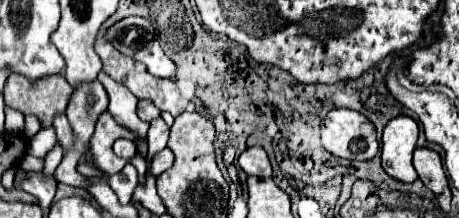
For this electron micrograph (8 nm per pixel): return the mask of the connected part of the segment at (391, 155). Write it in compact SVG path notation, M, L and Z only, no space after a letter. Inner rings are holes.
M397 116L391 120L381 136L381 166L383 170L399 180L413 182L417 180L415 168L411 164L413 150L417 144L419 128L409 116Z

